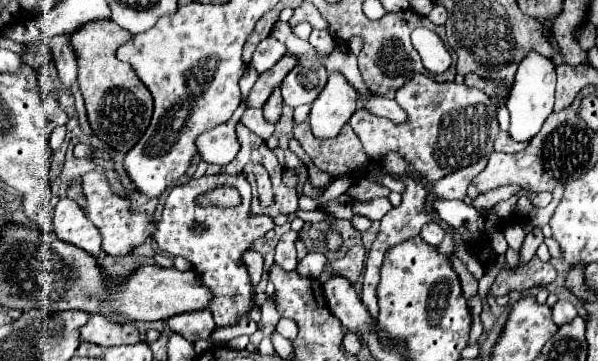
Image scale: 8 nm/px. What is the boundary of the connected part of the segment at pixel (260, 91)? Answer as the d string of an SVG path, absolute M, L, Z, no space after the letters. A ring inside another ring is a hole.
M286 55L272 69L268 69L266 73L262 73L258 77L258 81L254 83L254 87L250 89L248 97L246 97L246 107L264 107L264 103L268 101L274 85L280 83L294 65L296 65L296 59L290 57L290 55Z

